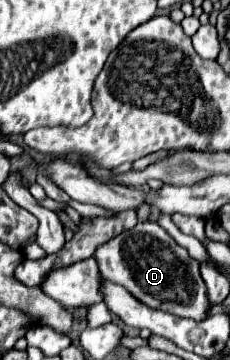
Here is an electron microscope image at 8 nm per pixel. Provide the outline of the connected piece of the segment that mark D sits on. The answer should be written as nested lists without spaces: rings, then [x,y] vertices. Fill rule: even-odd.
[[[142,221],[136,227],[122,231],[94,251],[94,259],[104,279],[126,287],[138,301],[148,307],[168,311],[178,317],[204,319],[208,309],[206,287],[196,263],[184,247],[180,247],[166,229],[158,223]]]

